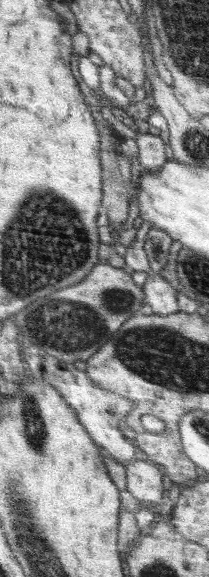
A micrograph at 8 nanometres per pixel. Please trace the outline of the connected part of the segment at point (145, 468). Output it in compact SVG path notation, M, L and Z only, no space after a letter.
M138 459L126 466L127 489L143 502L140 508L152 508L161 504L163 498L162 469L150 460Z

